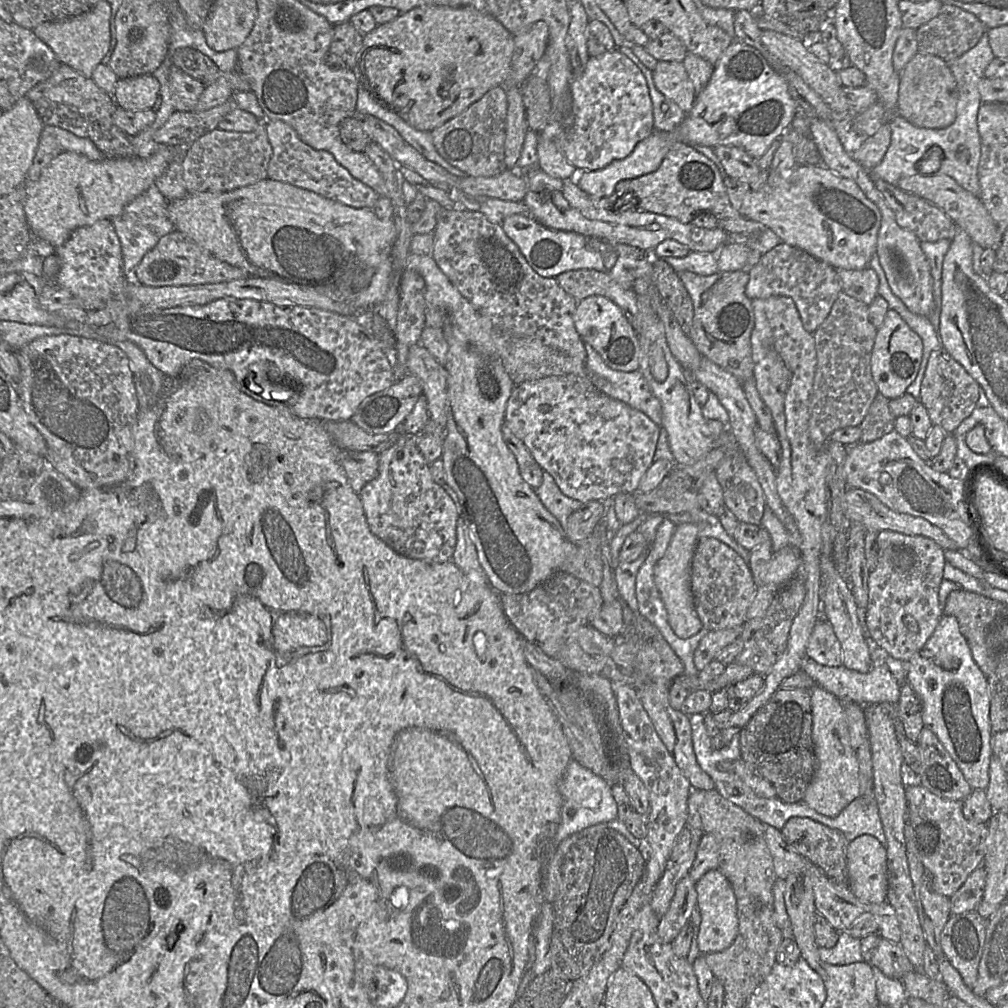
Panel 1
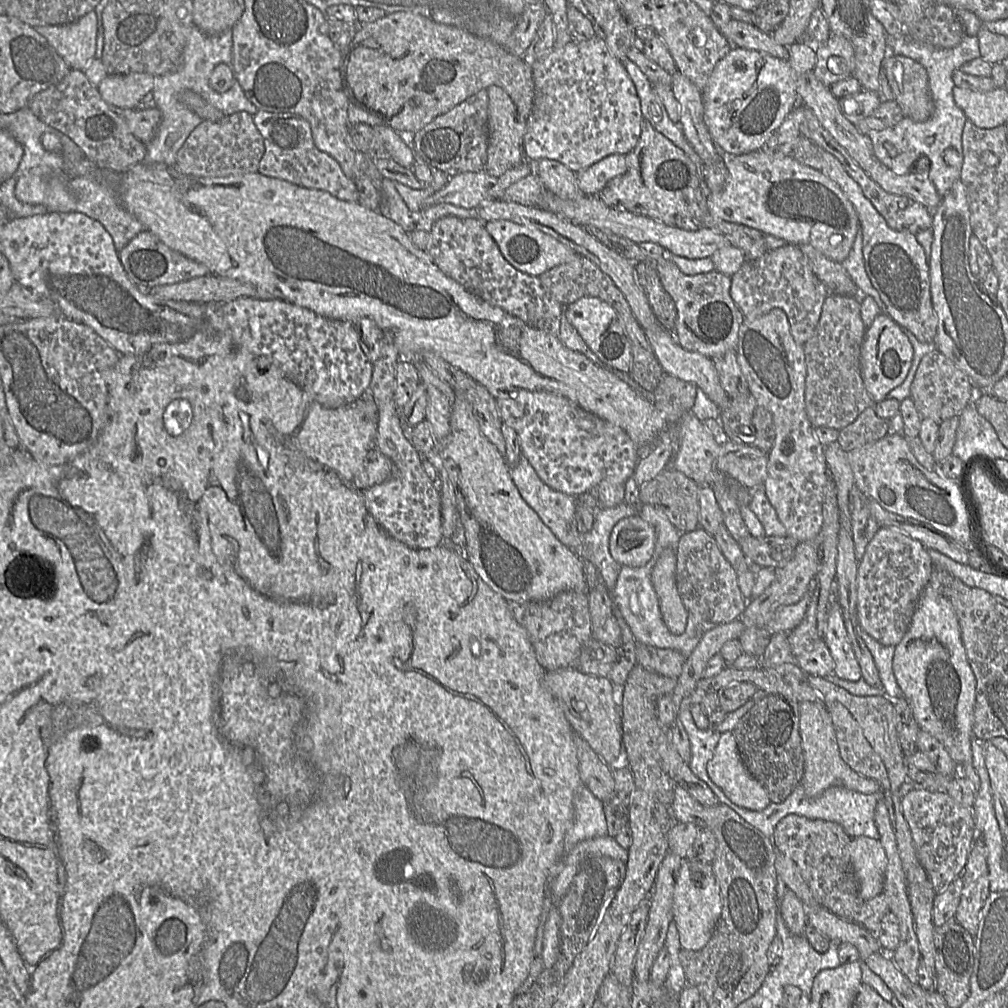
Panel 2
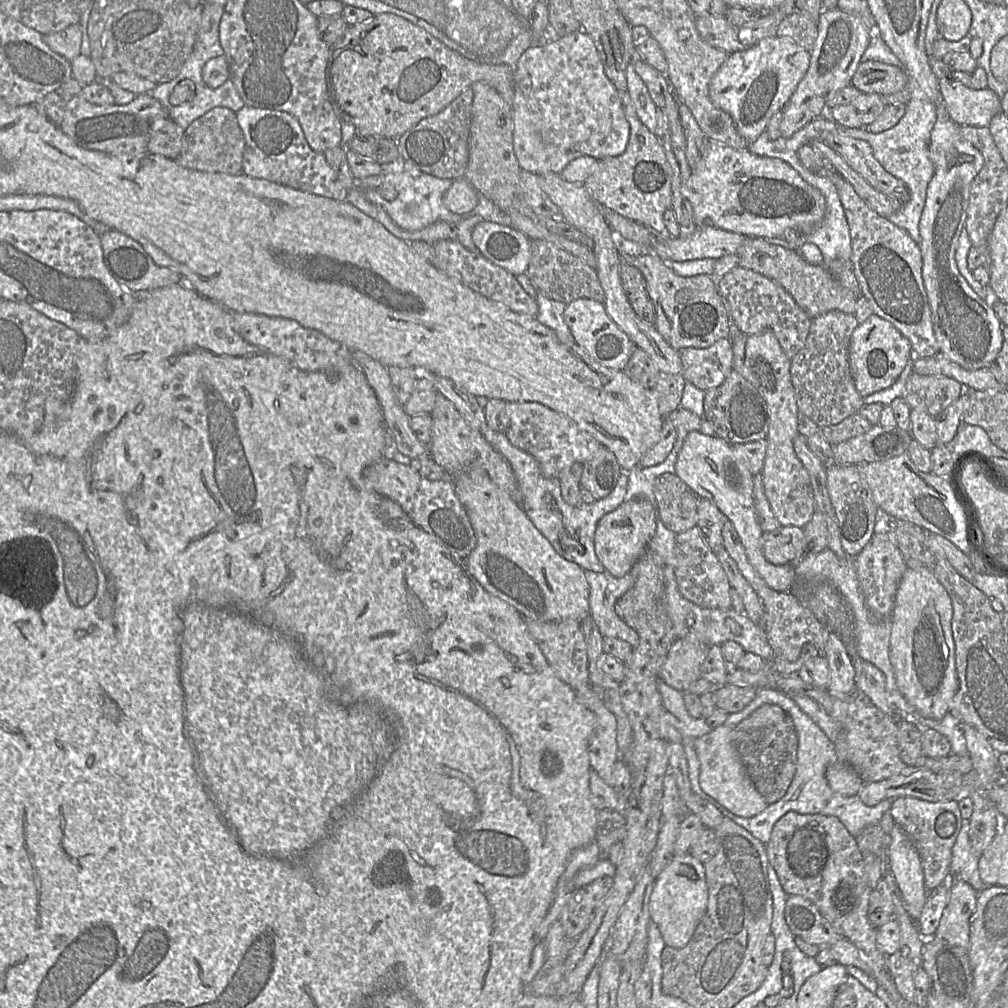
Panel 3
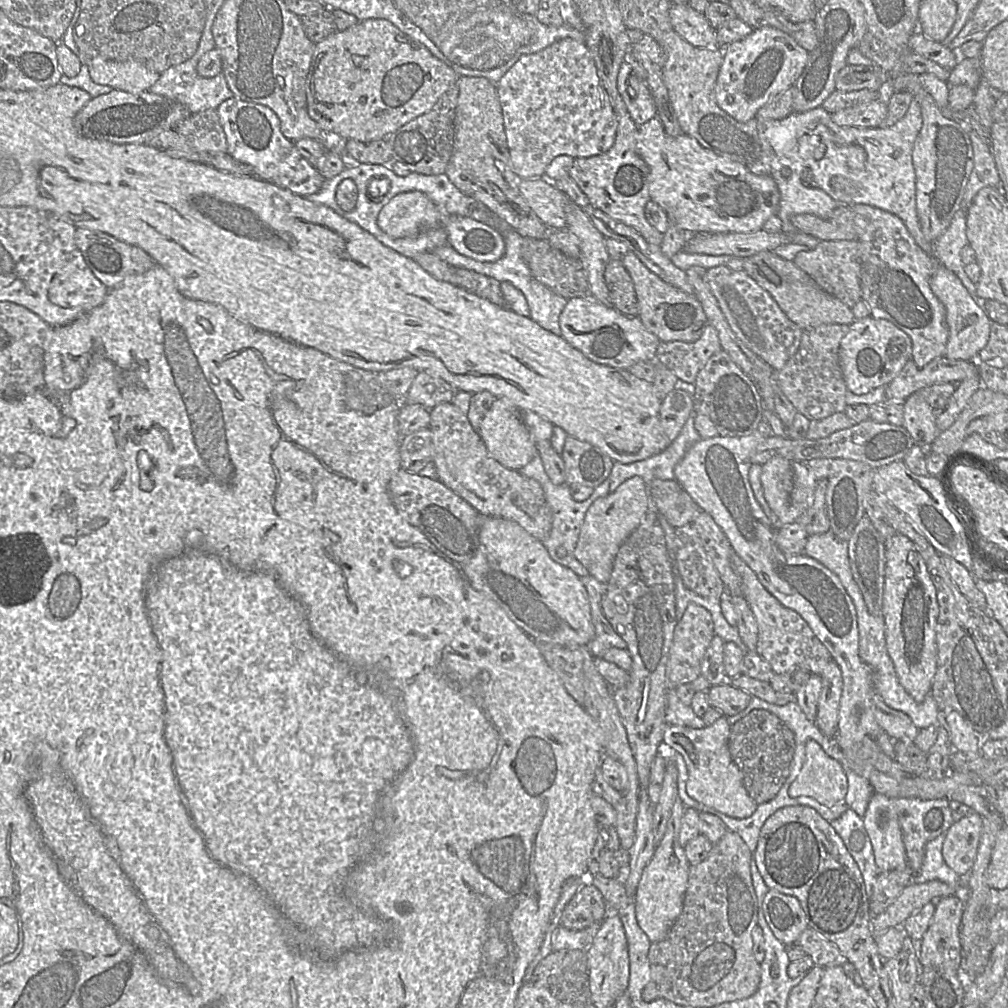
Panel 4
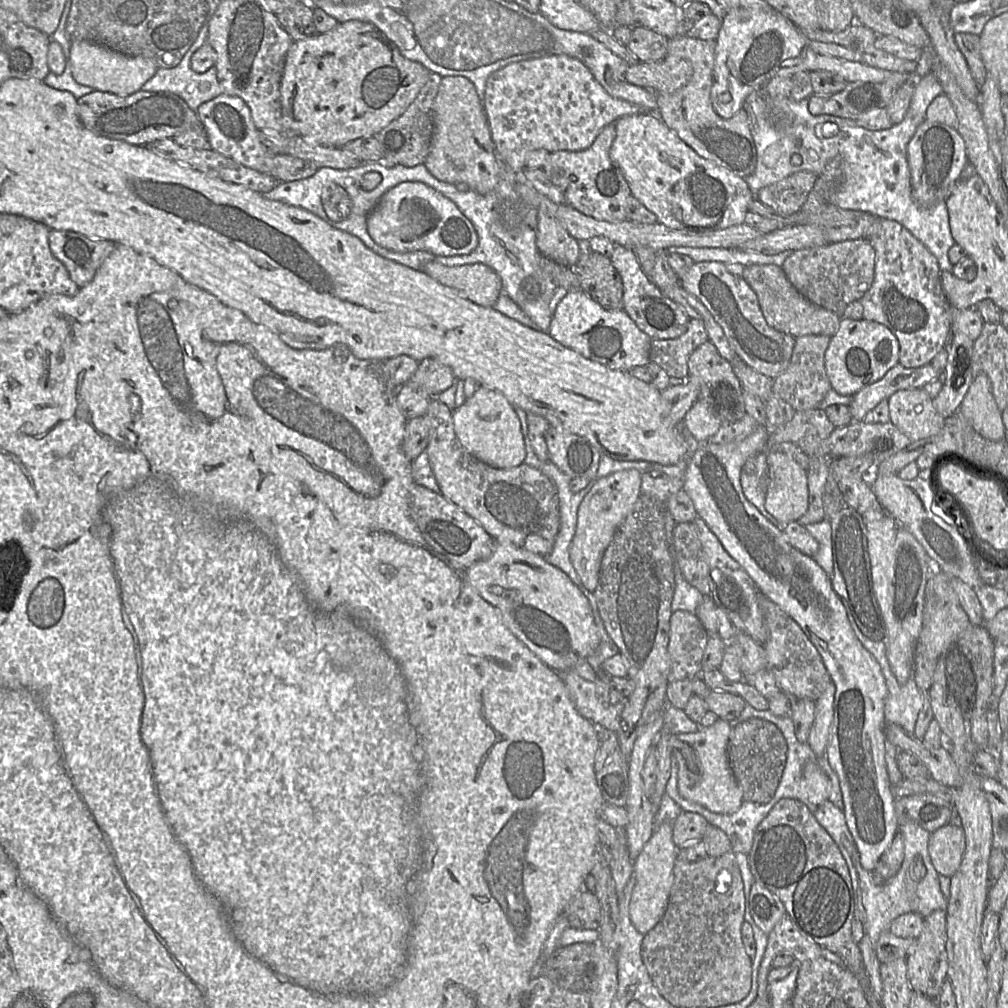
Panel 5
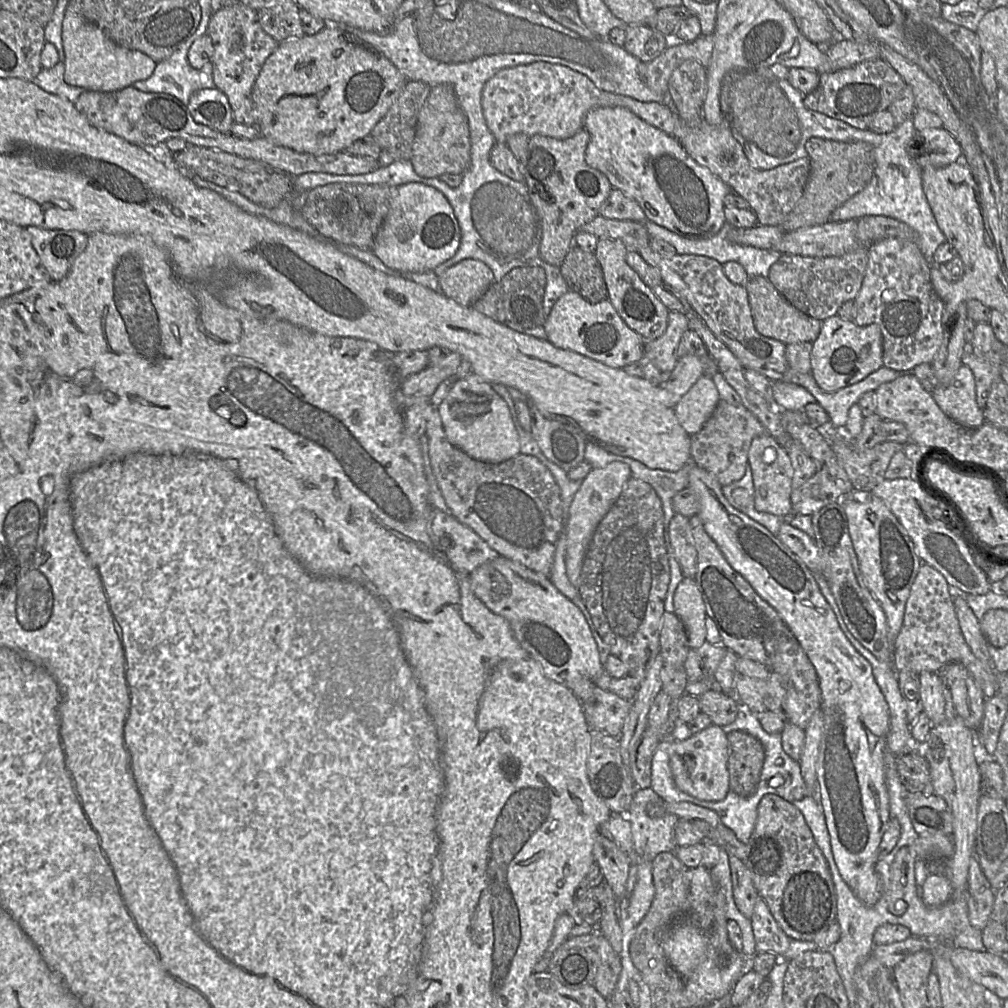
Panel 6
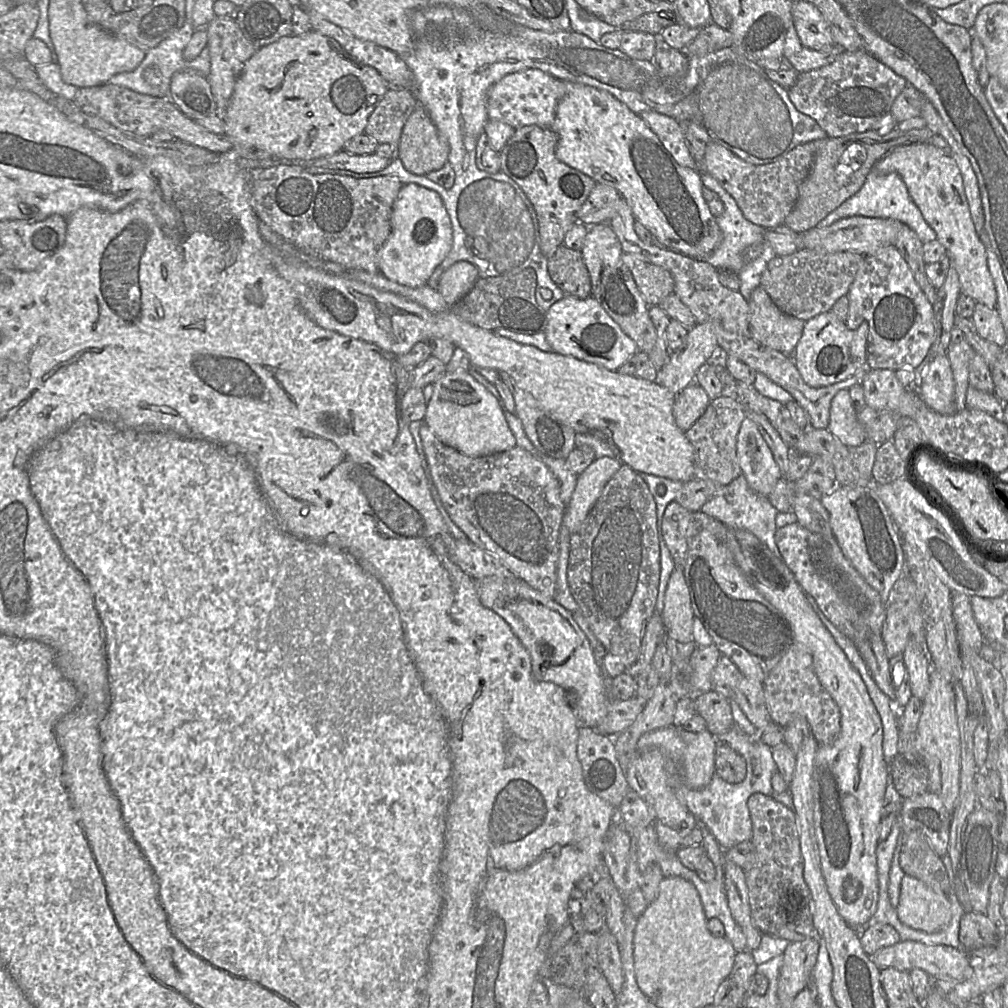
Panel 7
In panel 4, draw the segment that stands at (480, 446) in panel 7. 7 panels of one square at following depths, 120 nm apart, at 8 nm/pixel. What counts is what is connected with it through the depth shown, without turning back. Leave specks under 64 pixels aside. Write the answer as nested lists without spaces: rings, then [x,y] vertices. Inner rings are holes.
[[[496,398],[483,415],[478,434],[489,454],[506,468],[518,471],[536,455],[535,442],[528,428],[522,422],[521,412],[502,398]]]

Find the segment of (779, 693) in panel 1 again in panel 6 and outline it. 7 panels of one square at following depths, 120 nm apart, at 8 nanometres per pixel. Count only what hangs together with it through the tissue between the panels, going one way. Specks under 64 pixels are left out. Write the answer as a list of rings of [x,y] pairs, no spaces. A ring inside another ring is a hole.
[[[743,731],[727,734],[727,770],[730,790],[746,797],[754,793],[765,761],[761,742]]]

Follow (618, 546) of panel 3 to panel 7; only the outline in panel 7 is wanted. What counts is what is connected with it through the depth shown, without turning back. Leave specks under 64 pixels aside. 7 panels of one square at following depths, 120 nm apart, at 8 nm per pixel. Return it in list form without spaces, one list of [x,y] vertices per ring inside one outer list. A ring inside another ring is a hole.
[[[602,457],[595,459],[583,473],[578,475],[576,487],[563,517],[570,535],[579,531],[605,485],[622,464],[620,460]]]

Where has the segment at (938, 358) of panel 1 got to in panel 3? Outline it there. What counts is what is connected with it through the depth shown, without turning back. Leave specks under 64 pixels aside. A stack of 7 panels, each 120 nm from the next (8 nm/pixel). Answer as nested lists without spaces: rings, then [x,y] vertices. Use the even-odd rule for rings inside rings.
[[[912,373],[907,380],[904,399],[911,409],[927,413],[933,418],[966,392],[955,379],[940,375],[919,375]]]

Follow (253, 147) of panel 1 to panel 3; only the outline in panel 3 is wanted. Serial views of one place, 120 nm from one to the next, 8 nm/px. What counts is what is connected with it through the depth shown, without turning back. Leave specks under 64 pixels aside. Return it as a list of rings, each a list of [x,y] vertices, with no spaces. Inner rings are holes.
[[[224,107],[209,110],[183,132],[183,147],[175,161],[181,166],[210,173],[241,174],[245,139],[236,113]]]

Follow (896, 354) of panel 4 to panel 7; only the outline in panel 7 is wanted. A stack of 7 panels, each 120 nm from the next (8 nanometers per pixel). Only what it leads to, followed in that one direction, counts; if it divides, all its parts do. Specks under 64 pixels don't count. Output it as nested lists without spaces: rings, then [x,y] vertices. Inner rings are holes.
[[[823,312],[805,321],[802,336],[790,358],[809,386],[818,388],[831,385],[849,378],[857,371],[869,369],[866,365],[868,332],[867,322],[856,330],[850,330],[845,321],[833,312]]]

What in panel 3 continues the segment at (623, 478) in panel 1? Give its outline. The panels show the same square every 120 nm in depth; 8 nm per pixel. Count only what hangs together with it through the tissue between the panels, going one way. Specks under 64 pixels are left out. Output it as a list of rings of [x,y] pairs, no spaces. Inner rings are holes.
[[[506,402],[507,415],[510,419],[510,428],[524,441],[524,451],[531,454],[539,463],[542,474],[547,478],[558,478],[559,473],[572,467],[575,463],[583,463],[604,447],[599,441],[567,416],[558,413],[537,402]]]

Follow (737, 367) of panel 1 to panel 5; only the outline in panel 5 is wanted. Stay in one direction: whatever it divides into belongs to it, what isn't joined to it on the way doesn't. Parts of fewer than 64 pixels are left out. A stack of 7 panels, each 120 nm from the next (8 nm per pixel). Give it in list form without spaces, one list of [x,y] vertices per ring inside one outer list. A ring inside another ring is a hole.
[[[615,245],[609,256],[622,279],[623,310],[637,327],[652,340],[674,339],[681,336],[688,326],[690,317],[682,306],[666,297],[645,275],[631,248]]]

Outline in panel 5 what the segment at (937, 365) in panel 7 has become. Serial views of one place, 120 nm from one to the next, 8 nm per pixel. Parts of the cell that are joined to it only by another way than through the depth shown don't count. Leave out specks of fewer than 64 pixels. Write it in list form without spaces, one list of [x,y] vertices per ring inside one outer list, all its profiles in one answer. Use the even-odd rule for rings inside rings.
[[[979,373],[973,379],[958,412],[983,438],[992,441],[1004,440],[1006,428],[1002,411],[992,395],[991,383],[985,373]]]

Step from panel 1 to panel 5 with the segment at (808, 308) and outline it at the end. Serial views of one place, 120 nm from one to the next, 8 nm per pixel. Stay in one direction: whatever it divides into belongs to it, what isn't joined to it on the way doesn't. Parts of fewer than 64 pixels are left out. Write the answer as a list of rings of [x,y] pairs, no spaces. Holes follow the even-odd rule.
[[[698,262],[679,279],[679,284],[695,296],[708,310],[714,321],[722,329],[731,348],[737,356],[755,371],[774,379],[787,368],[796,338],[771,328],[761,312],[757,296],[743,277],[730,274],[723,263]]]

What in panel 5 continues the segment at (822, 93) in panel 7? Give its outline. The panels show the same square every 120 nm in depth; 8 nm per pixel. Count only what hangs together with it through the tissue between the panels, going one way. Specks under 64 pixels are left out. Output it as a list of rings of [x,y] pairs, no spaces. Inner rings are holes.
[[[894,72],[884,82],[873,83],[855,81],[848,82],[845,88],[832,95],[812,95],[808,99],[808,110],[813,115],[832,115],[836,117],[854,120],[861,114],[876,108],[887,106],[896,90],[906,83],[909,74]]]

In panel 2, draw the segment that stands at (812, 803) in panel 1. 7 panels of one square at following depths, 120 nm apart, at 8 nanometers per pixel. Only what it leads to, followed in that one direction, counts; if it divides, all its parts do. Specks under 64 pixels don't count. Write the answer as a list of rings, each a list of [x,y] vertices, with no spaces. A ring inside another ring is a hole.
[[[802,702],[799,709],[802,710],[802,727],[799,727],[799,732],[804,753],[804,774],[801,784],[808,797],[818,797],[833,786],[862,794],[882,791],[879,782],[858,774],[841,758],[831,716],[822,702]]]

